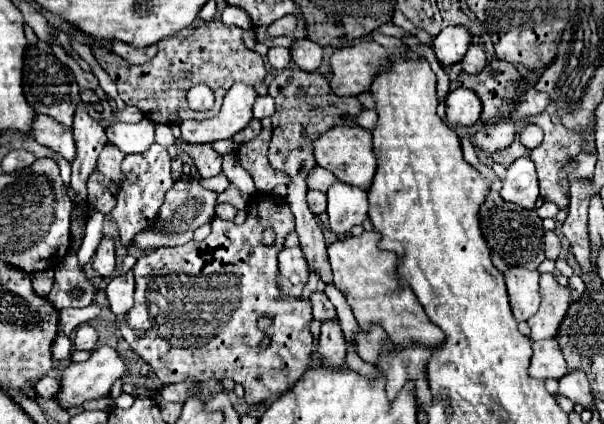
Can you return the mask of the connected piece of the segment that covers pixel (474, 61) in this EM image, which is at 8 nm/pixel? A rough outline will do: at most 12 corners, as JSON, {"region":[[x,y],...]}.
{"region":[[469,46],[463,72],[479,74],[487,66],[483,48]]}

